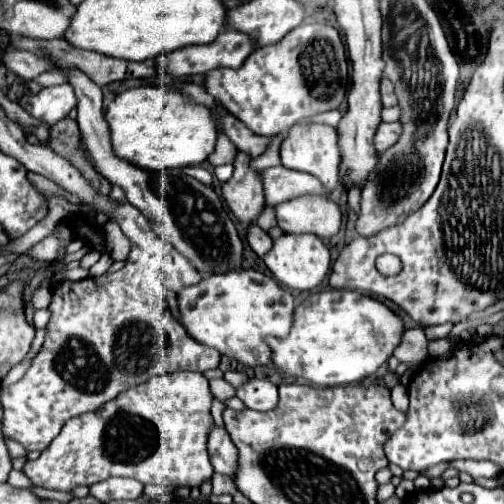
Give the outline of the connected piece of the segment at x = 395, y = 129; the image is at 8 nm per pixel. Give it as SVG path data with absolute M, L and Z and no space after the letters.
M379 123L377 127L377 133L373 137L373 145L375 145L375 151L381 153L385 151L387 147L391 147L391 143L395 143L395 139L399 137L399 123Z

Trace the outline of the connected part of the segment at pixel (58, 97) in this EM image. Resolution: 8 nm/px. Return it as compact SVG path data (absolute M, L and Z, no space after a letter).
M69 83L55 85L55 87L45 87L37 95L21 97L19 105L35 119L43 121L45 125L55 125L59 119L67 117L69 111L77 105L75 103L75 93Z

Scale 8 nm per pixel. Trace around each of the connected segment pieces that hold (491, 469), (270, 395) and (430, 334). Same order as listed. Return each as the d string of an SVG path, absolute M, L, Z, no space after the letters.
M453 461L451 467L467 471L473 477L485 477L485 479L493 479L501 473L501 467L493 461Z
M251 377L247 383L237 387L237 397L245 403L245 407L255 411L271 411L277 407L279 395L277 385L273 385L269 379L257 379Z
M452 323L430 326L425 329L425 334L429 341L441 339L447 336L454 326Z

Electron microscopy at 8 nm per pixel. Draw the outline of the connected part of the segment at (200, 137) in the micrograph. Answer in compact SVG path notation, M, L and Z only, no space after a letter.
M157 85L127 89L119 93L105 111L113 155L143 171L177 169L203 163L215 149L215 119L207 107L191 103L177 91Z

